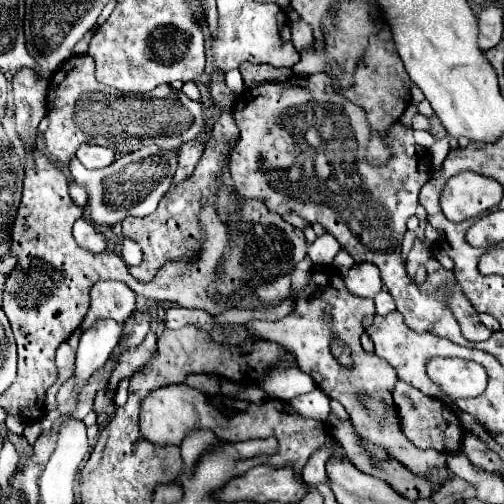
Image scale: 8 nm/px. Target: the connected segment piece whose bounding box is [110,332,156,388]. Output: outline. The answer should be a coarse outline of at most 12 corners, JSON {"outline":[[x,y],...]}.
{"outline":[[148,332],[140,346],[122,350],[110,386],[130,378],[156,356],[156,334]]}

